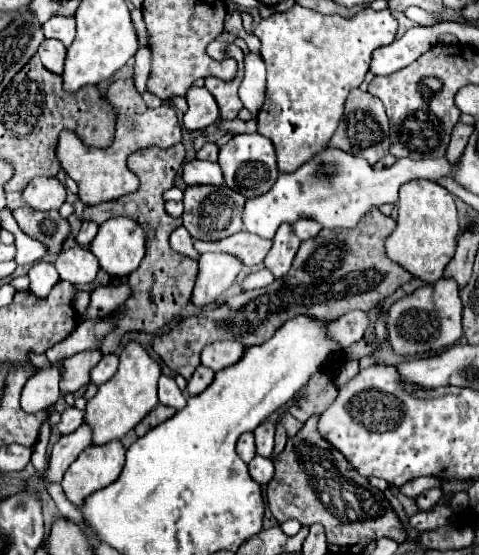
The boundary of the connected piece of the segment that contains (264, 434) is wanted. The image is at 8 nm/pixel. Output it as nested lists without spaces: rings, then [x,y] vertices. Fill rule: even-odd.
[[[262,422],[254,430],[254,436],[256,436],[256,452],[264,458],[270,458],[272,450],[274,450],[274,424]]]

